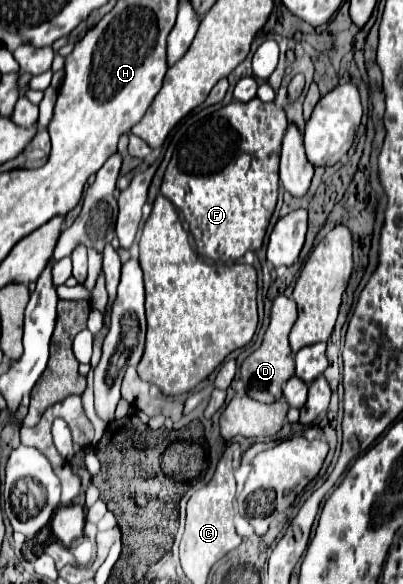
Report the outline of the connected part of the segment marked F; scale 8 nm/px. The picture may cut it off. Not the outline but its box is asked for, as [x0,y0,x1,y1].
[161,98,287,262]

